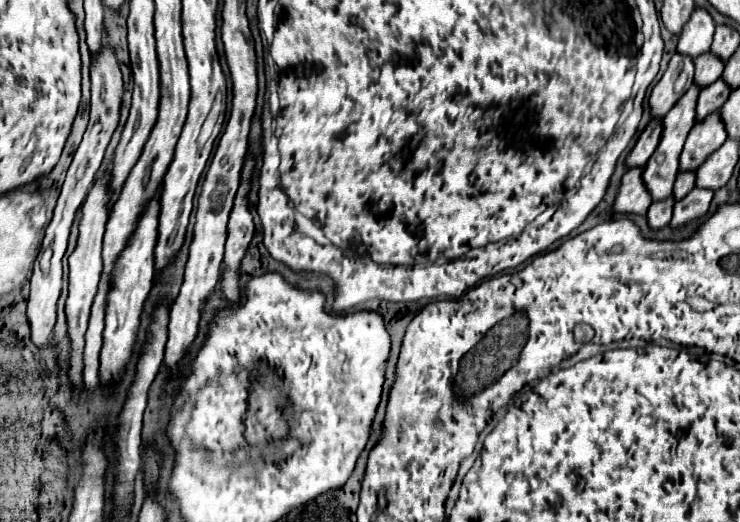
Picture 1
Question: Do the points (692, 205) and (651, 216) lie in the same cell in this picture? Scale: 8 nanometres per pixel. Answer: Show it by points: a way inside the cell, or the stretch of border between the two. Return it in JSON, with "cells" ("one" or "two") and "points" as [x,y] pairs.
{"cells":"two","points":[[669,226],[670,221],[673,217],[675,202]]}

